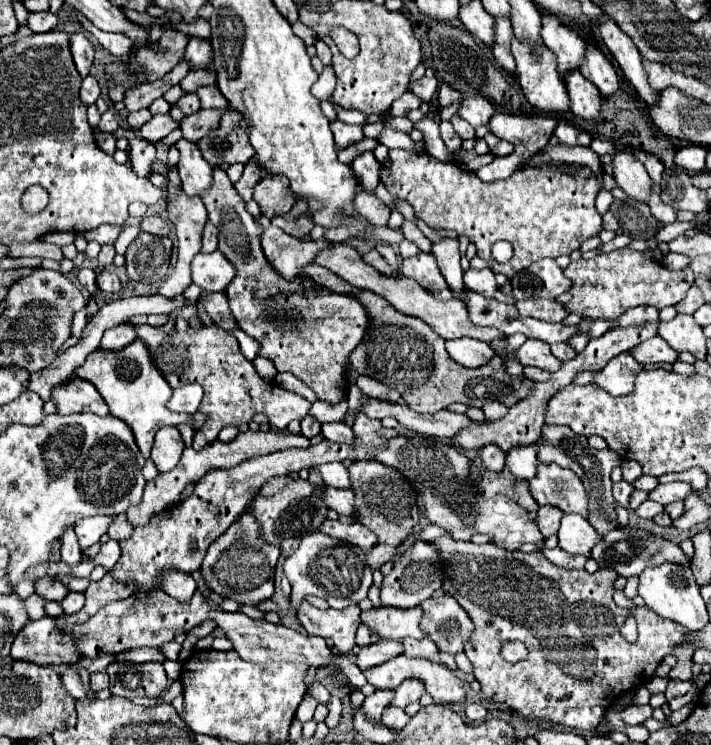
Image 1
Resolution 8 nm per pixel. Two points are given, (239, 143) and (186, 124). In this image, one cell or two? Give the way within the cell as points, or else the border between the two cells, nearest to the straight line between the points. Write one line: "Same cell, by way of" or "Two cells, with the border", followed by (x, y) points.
Two cells, with the border (197, 144), (203, 137), (206, 137), (206, 134), (210, 133), (210, 130), (218, 129), (222, 114), (227, 114), (230, 110)

